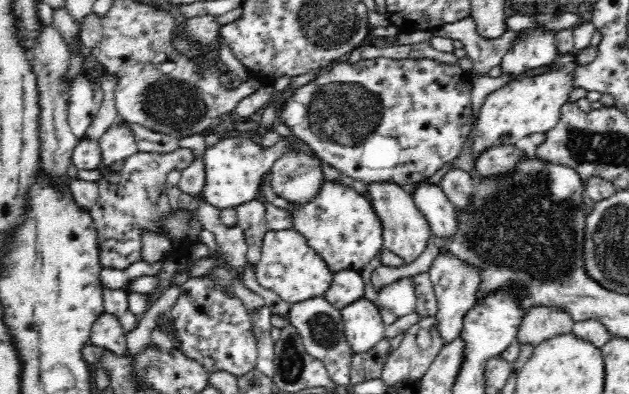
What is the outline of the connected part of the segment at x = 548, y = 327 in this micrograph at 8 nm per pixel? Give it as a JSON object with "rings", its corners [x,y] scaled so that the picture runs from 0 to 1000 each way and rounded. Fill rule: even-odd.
{"rings":[[[866,777],[846,779],[827,807],[819,858],[828,873],[852,881],[874,858],[908,845],[911,825],[900,792]]]}

